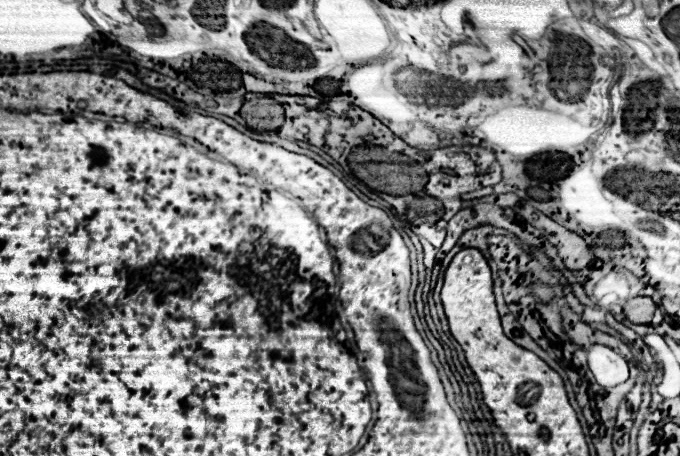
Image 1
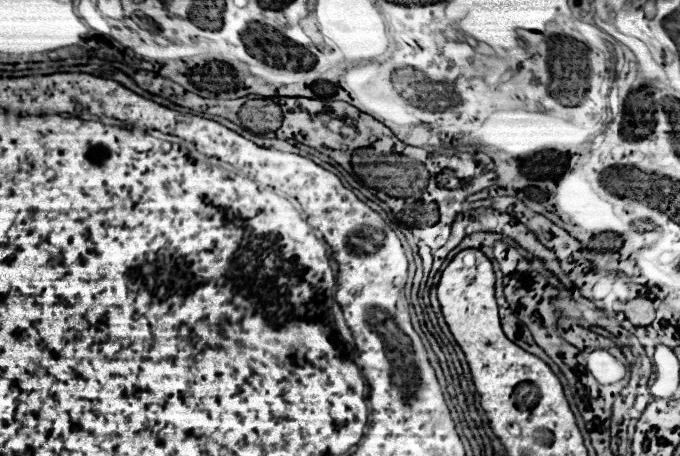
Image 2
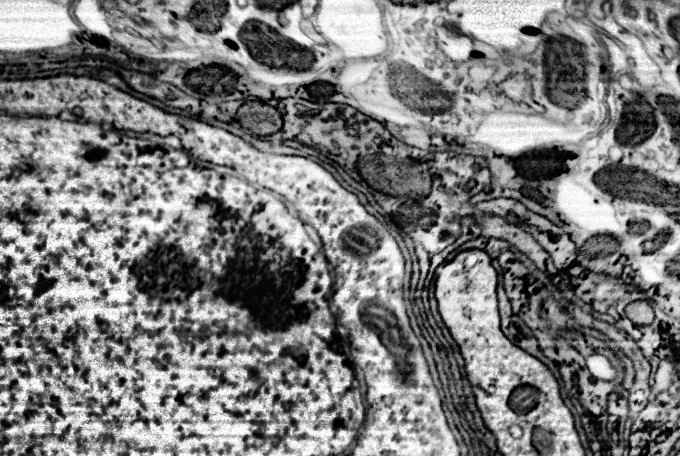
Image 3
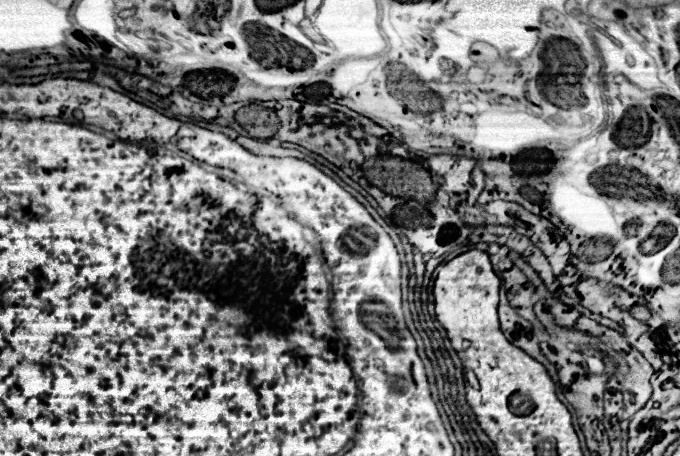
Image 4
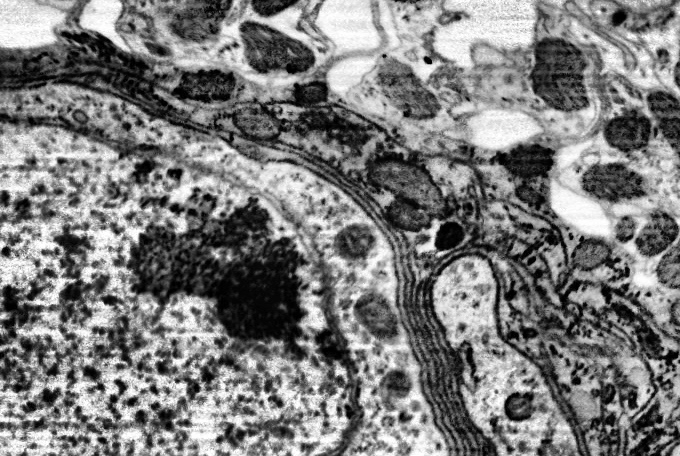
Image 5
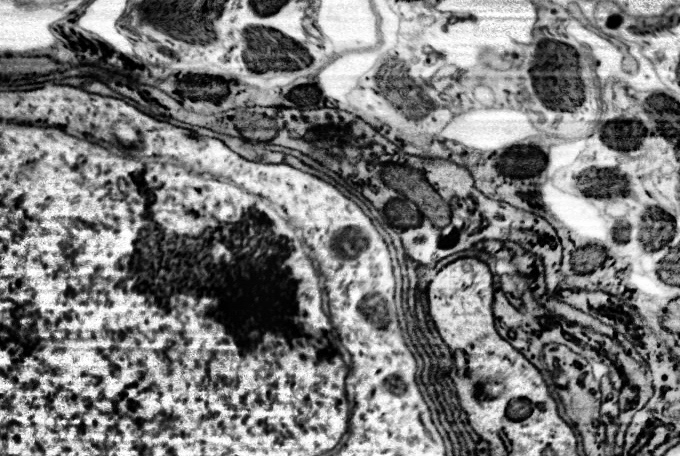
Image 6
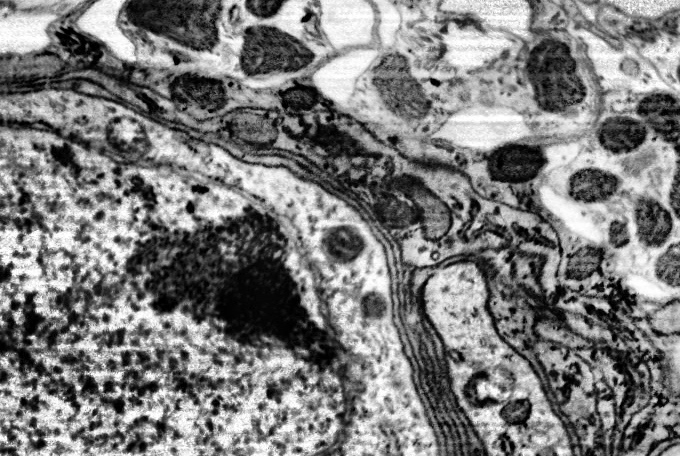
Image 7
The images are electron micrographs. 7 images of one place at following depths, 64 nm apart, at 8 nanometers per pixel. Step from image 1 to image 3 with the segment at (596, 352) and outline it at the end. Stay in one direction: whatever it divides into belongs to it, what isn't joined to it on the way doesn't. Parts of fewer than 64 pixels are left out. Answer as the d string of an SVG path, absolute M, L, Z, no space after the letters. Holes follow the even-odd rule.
M600 354L588 356L586 364L588 364L588 370L592 372L594 378L600 378L600 380L614 380L616 378L616 368L610 364L608 358L604 358Z

